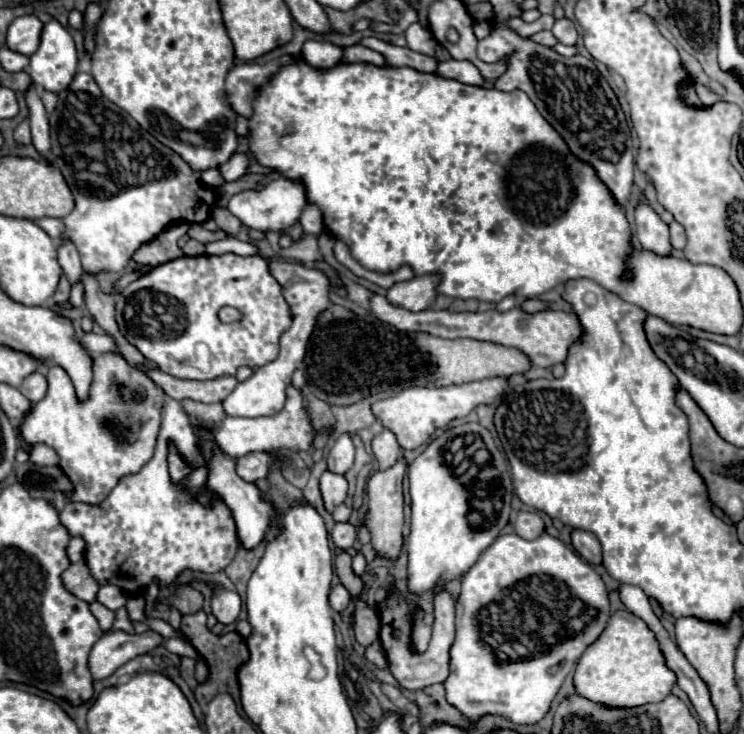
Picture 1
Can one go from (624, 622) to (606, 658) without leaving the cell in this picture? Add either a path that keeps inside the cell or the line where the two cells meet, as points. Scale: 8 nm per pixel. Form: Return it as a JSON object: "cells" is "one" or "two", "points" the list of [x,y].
{"cells":"one","points":[[608,642]]}

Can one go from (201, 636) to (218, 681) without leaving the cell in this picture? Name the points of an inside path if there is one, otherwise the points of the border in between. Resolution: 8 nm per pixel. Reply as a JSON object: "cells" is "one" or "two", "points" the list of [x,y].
{"cells":"one","points":[[212,659]]}

